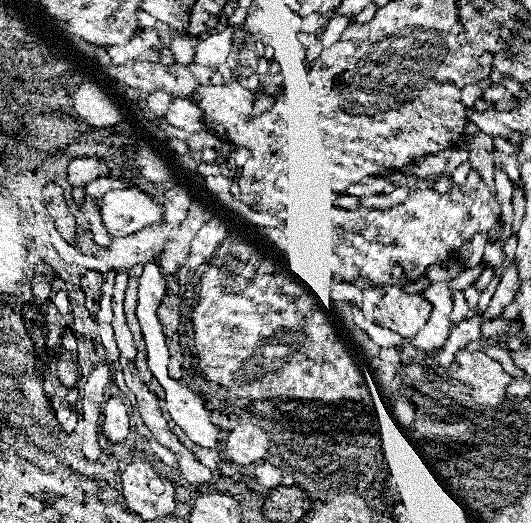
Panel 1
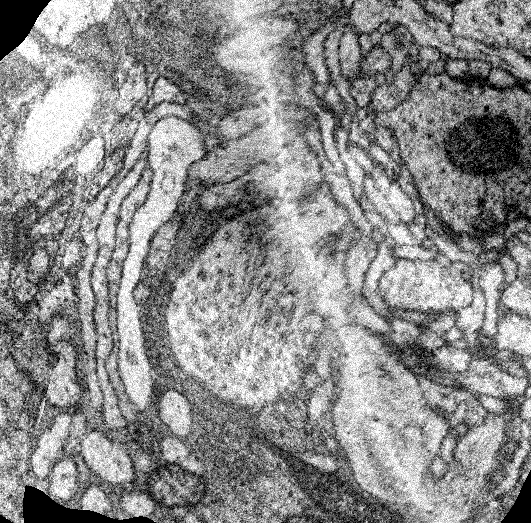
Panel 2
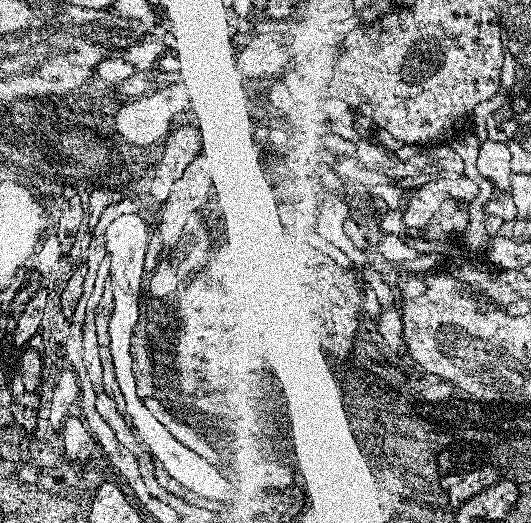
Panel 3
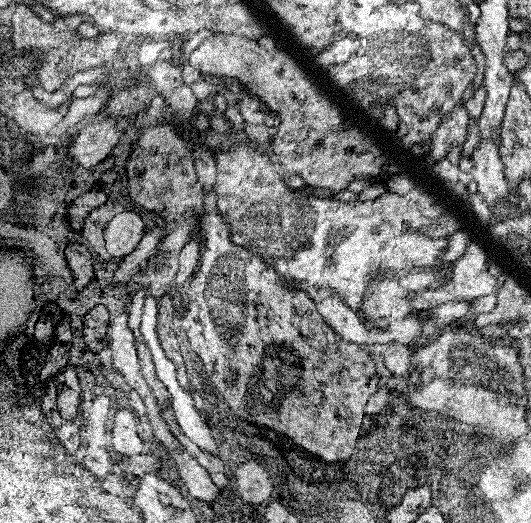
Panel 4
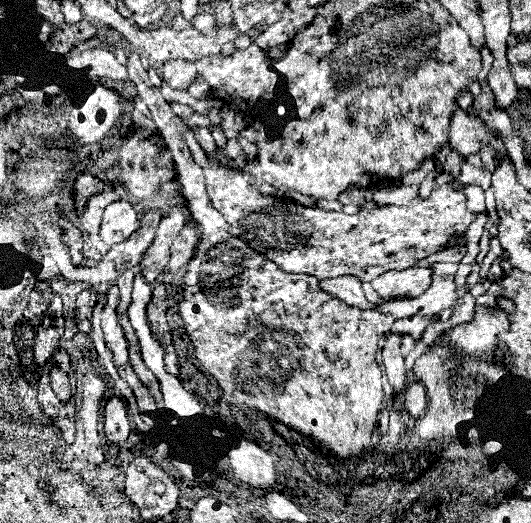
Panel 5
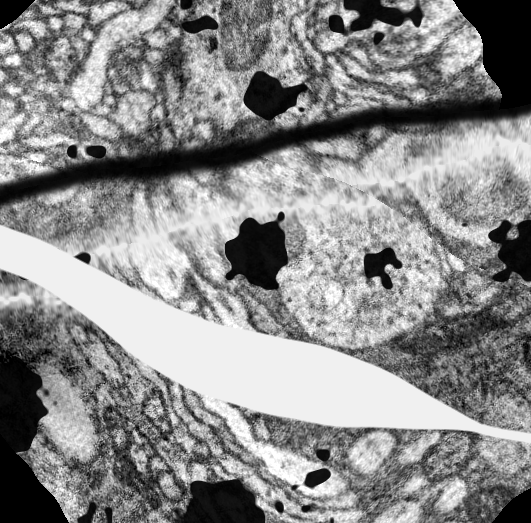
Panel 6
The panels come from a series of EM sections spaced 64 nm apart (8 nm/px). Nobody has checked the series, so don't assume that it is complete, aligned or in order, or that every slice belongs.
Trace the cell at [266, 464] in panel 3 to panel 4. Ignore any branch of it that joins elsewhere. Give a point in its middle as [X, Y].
[277, 517]

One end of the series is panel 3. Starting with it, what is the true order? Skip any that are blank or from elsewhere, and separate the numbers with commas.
3, 2, 6, 1, 5, 4

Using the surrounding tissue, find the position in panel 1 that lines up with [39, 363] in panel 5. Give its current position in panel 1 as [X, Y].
[50, 356]

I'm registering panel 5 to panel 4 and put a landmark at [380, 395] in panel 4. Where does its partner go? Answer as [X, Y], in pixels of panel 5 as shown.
[387, 431]

